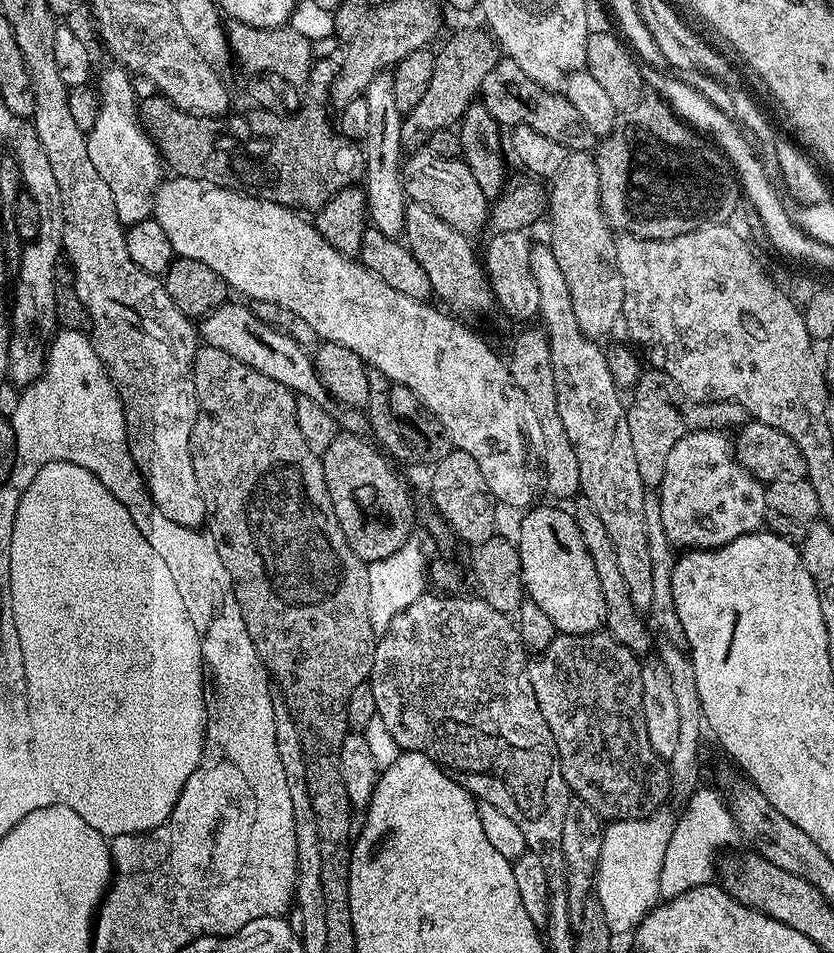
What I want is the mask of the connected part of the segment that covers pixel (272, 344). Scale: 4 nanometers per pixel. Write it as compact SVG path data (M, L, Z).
M226 302L221 308L203 317L198 324L198 332L204 344L214 346L218 350L226 350L238 362L246 362L254 370L266 374L266 378L274 378L274 382L282 382L296 396L309 396L322 406L322 410L330 413L337 411L338 405L326 390L326 386L320 381L316 373L316 362L311 355L306 353L305 345L299 344L294 337L289 336L286 331L273 326L266 319L259 320L250 309L249 305L232 304Z

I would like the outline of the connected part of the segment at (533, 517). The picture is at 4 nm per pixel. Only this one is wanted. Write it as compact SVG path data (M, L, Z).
M540 504L529 507L520 520L520 569L524 591L543 612L554 622L560 634L590 634L605 627L604 619L608 611L602 599L602 585L598 583L598 574L594 571L594 562L590 559L590 550L582 543L582 534L578 534L576 517L564 506Z

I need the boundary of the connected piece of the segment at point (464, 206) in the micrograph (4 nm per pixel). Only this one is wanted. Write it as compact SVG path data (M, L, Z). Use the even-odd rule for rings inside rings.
M416 150L412 157L402 164L404 195L411 203L421 204L430 209L442 222L454 226L454 230L465 234L473 234L488 223L490 200L482 194L482 186L478 186L478 178L470 171L463 159L443 160L441 156L433 156L427 150Z

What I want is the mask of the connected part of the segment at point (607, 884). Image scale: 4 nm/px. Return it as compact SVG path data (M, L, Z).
M661 810L641 820L613 820L605 827L594 899L602 906L606 926L610 926L612 933L635 933L644 915L656 907L662 858L666 858L666 846L670 846L673 823L674 816Z

